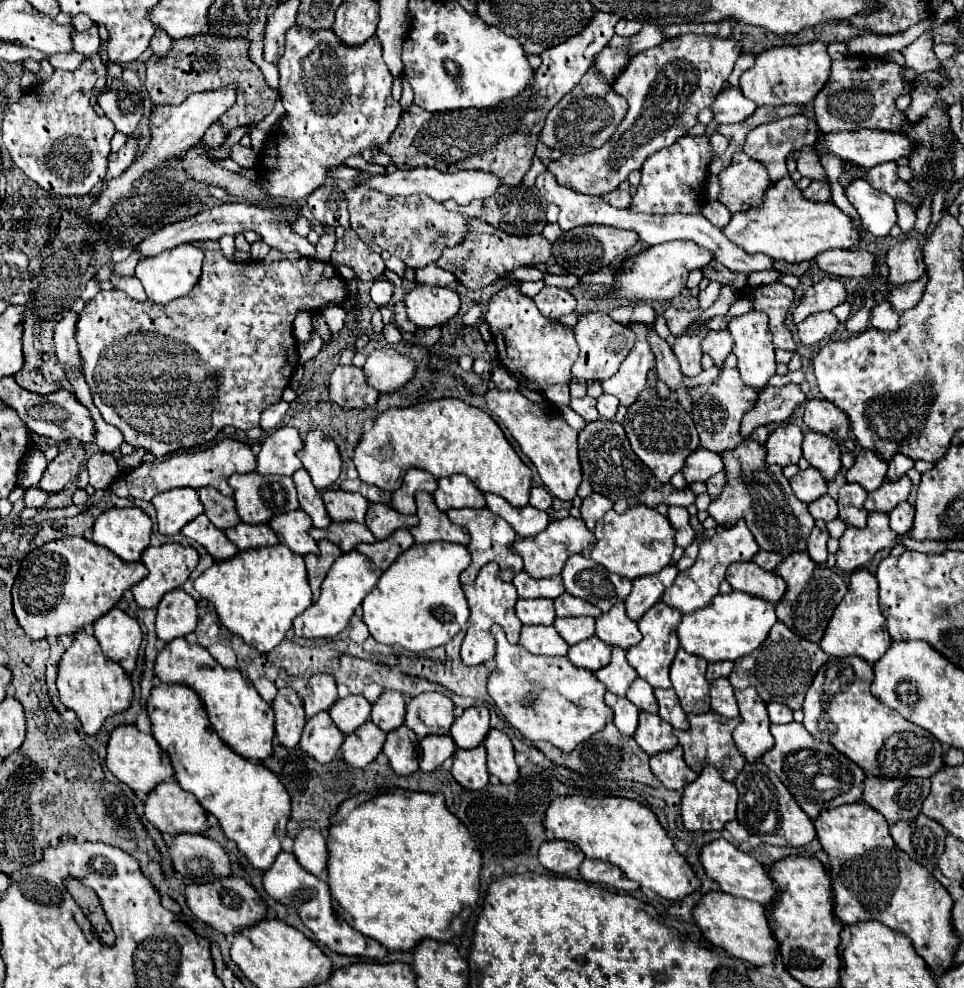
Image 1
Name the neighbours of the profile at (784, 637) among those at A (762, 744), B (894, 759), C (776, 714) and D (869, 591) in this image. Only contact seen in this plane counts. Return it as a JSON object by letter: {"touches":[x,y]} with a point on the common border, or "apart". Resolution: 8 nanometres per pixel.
{"A":{"touches":[756,690]},"B":{"touches":[811,683]},"C":{"touches":[781,703]},"D":{"touches":[823,650]}}

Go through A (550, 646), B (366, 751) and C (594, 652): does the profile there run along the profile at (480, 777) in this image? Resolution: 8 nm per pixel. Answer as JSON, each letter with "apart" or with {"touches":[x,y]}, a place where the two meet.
{"A":"apart","B":"apart","C":"apart"}

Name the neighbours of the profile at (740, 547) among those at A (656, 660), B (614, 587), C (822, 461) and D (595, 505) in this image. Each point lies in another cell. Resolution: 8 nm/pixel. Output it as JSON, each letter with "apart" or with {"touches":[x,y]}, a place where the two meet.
{"A":{"touches":[671,606]},"B":"apart","C":"apart","D":"apart"}

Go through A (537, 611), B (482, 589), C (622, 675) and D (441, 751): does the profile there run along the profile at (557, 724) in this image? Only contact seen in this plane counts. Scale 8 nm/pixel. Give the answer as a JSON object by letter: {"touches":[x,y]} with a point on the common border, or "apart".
{"A":"apart","B":{"touches":[495,640]},"C":{"touches":[601,681]},"D":"apart"}

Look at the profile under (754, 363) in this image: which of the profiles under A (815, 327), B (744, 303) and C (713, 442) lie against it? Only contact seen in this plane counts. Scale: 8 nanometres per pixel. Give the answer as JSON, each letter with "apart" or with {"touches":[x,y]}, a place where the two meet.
{"A":"apart","B":{"touches":[740,314]},"C":{"touches":[743,381]}}

